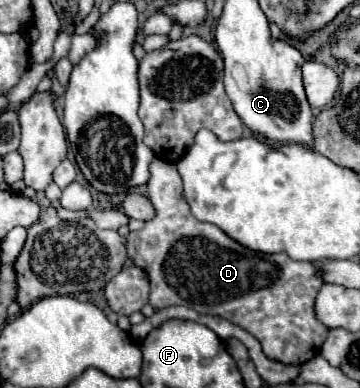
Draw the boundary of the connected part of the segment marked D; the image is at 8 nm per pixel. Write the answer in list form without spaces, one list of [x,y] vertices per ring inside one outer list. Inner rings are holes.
[[[155,159],[151,163],[151,179],[147,183],[149,199],[157,211],[157,215],[145,223],[141,231],[129,233],[127,251],[129,257],[135,259],[135,265],[143,267],[151,279],[151,297],[149,303],[155,309],[165,309],[171,305],[185,305],[195,309],[197,313],[211,313],[223,317],[247,333],[251,333],[263,347],[265,355],[273,361],[287,365],[301,365],[315,357],[327,339],[329,329],[315,317],[315,297],[323,285],[321,267],[317,263],[301,263],[289,259],[287,253],[265,255],[251,251],[231,237],[227,237],[219,227],[211,223],[195,221],[189,211],[189,205],[183,197],[181,177],[175,169],[175,163],[165,159]]]

